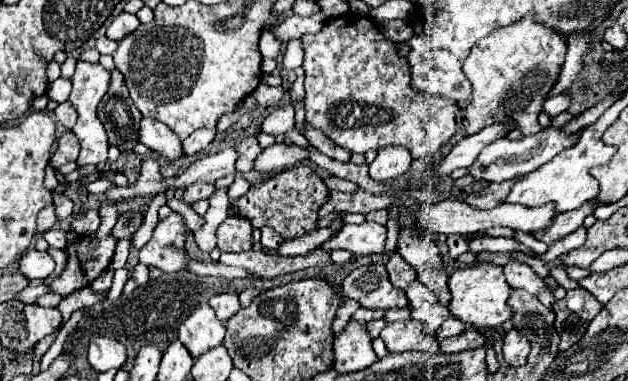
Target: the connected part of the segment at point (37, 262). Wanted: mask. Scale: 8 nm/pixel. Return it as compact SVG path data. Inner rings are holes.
M29 250L23 260L19 262L19 270L27 278L47 278L55 268L53 258L47 252Z

